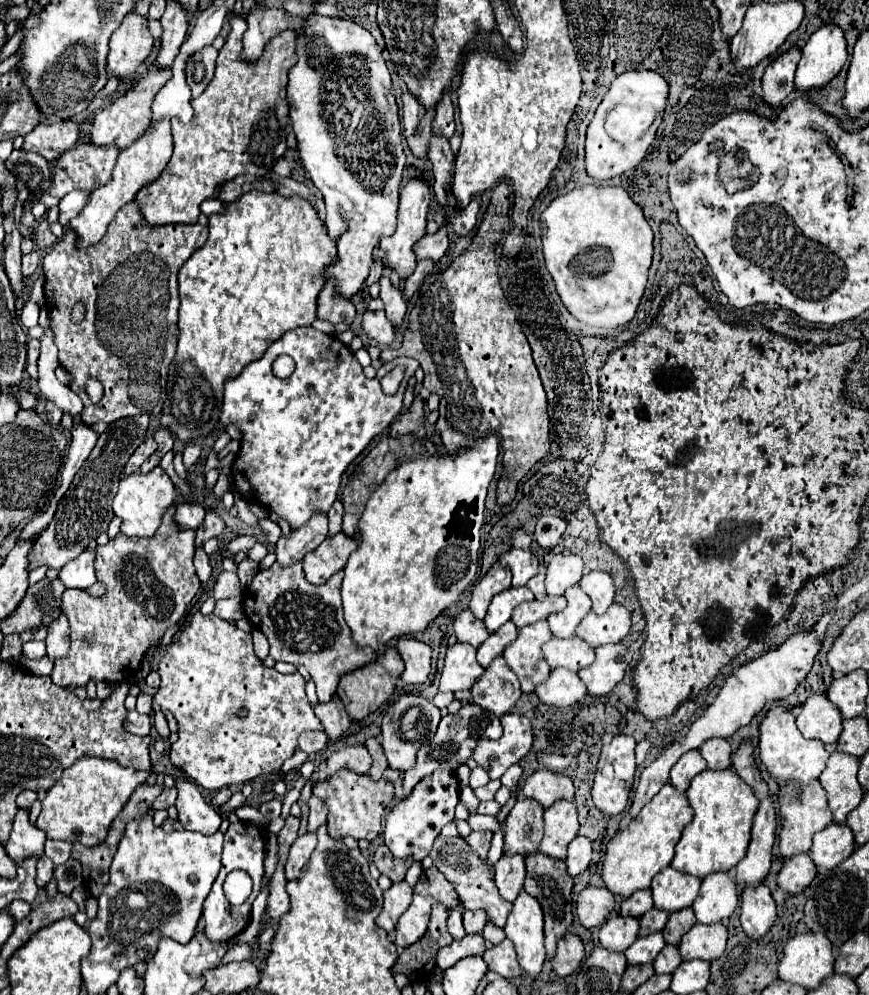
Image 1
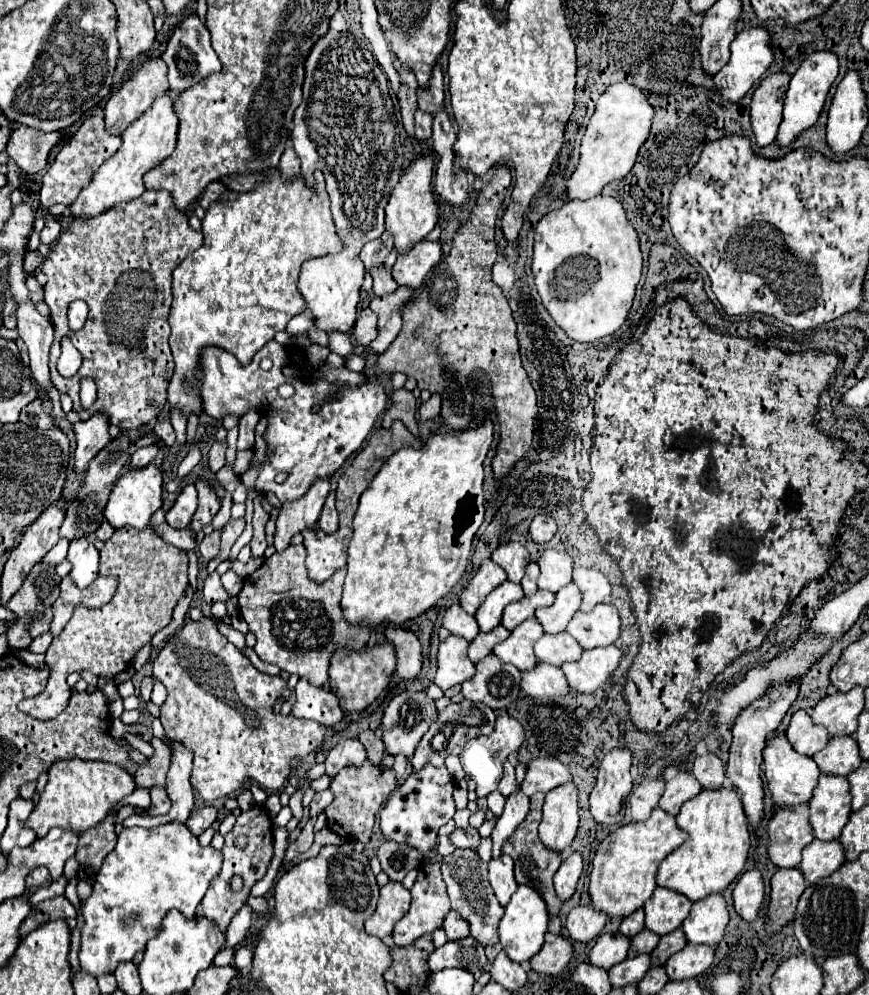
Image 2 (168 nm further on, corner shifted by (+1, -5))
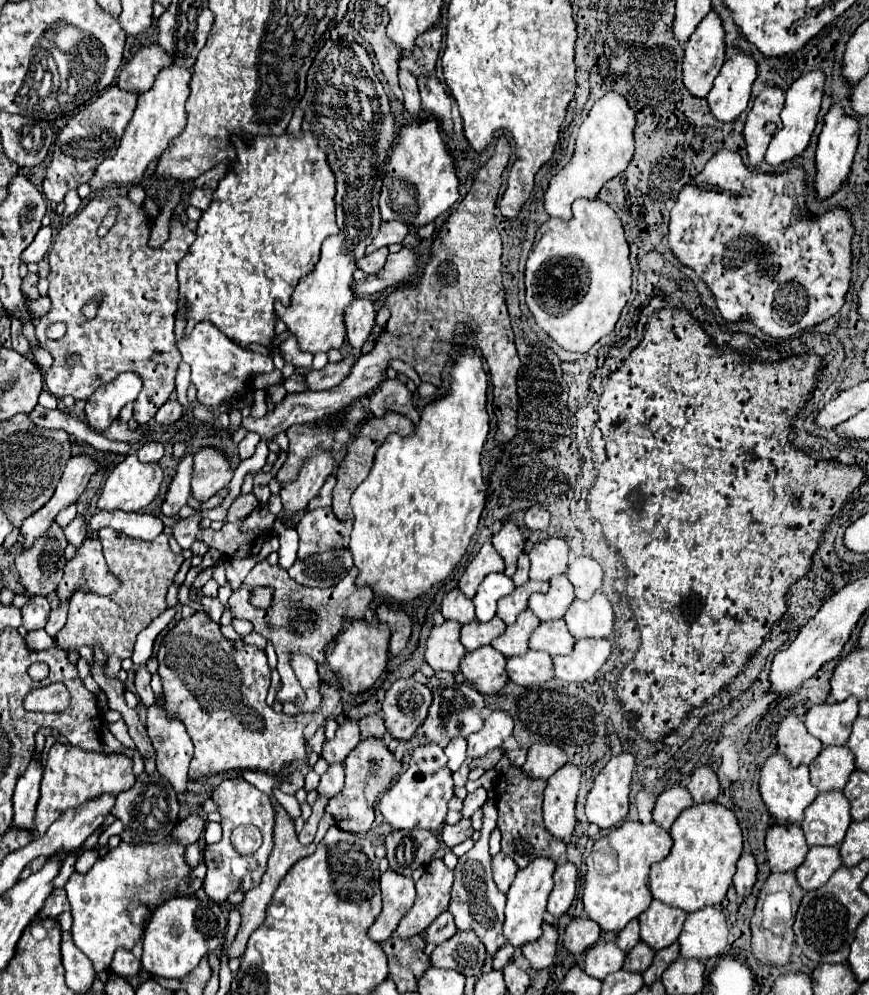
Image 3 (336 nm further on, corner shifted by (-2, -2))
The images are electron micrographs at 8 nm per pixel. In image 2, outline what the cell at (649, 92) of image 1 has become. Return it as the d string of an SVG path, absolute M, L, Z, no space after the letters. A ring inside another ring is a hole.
M628 82L612 84L598 98L596 112L586 126L582 146L580 146L578 168L574 170L574 174L566 184L568 198L588 200L600 194L600 190L606 184L614 180L622 180L632 170L638 152L650 134L652 118L654 118L654 106L648 102L648 94L644 90Z

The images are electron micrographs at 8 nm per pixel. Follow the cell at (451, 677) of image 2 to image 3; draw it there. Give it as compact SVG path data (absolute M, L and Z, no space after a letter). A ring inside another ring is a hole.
M445 621L443 625L435 625L427 637L425 643L425 661L435 669L435 671L459 671L459 659L465 655L465 647L459 641L459 631L461 625L457 621Z

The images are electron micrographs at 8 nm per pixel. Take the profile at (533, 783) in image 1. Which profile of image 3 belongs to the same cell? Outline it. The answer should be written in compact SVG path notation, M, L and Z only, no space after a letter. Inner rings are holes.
M533 743L527 751L527 763L523 765L523 771L531 777L549 779L551 773L555 773L555 769L563 767L563 763L567 763L567 755L559 747Z

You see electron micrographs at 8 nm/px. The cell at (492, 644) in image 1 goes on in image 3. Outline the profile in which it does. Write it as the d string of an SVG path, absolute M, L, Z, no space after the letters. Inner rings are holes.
M493 617L487 623L473 619L471 623L465 623L461 627L461 643L467 651L475 651L481 645L489 645L497 635L505 631L505 627L507 625L499 617Z

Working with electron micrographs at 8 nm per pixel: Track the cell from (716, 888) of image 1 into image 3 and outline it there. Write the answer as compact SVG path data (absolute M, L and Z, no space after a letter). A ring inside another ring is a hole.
M705 907L687 915L679 935L679 953L683 959L705 961L723 953L727 945L725 915L719 907Z

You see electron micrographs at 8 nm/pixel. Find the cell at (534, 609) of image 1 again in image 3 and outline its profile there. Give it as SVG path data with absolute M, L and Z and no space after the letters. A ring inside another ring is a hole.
M527 581L521 587L515 587L515 591L507 597L501 597L497 603L497 617L501 617L507 625L515 623L517 615L527 609L527 599L531 593L547 593L547 583L545 581Z

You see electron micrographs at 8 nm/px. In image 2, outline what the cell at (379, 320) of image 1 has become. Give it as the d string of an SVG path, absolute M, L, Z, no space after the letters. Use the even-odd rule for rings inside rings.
M364 308L358 314L358 320L354 324L354 338L362 346L368 346L378 338L378 318L370 308Z

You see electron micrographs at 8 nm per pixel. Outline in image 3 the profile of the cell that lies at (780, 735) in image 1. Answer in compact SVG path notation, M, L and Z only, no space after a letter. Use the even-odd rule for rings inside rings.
M775 753L773 757L769 757L761 769L761 781L759 781L759 793L763 797L763 803L767 807L767 811L771 813L771 817L775 817L775 821L779 825L801 825L803 821L803 811L805 807L809 807L817 793L815 787L809 781L809 769L807 767L791 767L787 763L787 759L783 759L783 755Z

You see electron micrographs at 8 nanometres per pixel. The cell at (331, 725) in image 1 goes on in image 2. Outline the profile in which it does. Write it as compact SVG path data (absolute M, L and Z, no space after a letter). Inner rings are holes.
M300 678L300 682L296 684L296 704L292 708L292 714L296 714L298 718L316 720L328 728L334 728L342 720L338 698L324 688L316 690L304 678Z

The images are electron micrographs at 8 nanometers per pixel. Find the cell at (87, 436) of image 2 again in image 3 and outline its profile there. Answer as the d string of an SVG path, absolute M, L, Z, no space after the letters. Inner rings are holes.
M127 371L117 375L109 385L99 387L85 403L85 415L87 423L93 431L103 431L115 415L119 415L121 407L127 401L135 401L139 391L143 387L143 381L137 373Z

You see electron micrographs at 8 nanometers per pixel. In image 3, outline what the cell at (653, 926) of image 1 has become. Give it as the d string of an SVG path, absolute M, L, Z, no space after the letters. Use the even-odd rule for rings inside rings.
M639 941L637 947L629 951L625 969L631 971L631 973L645 973L645 971L649 969L651 961L653 961L653 951L651 951L651 947L647 947L647 945L643 945L643 943Z

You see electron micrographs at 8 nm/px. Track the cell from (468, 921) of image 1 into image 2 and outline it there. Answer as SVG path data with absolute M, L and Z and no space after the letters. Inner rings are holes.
M450 910L448 918L444 920L444 926L442 926L448 934L448 940L462 940L466 936L470 936L470 926L468 922L454 910Z

